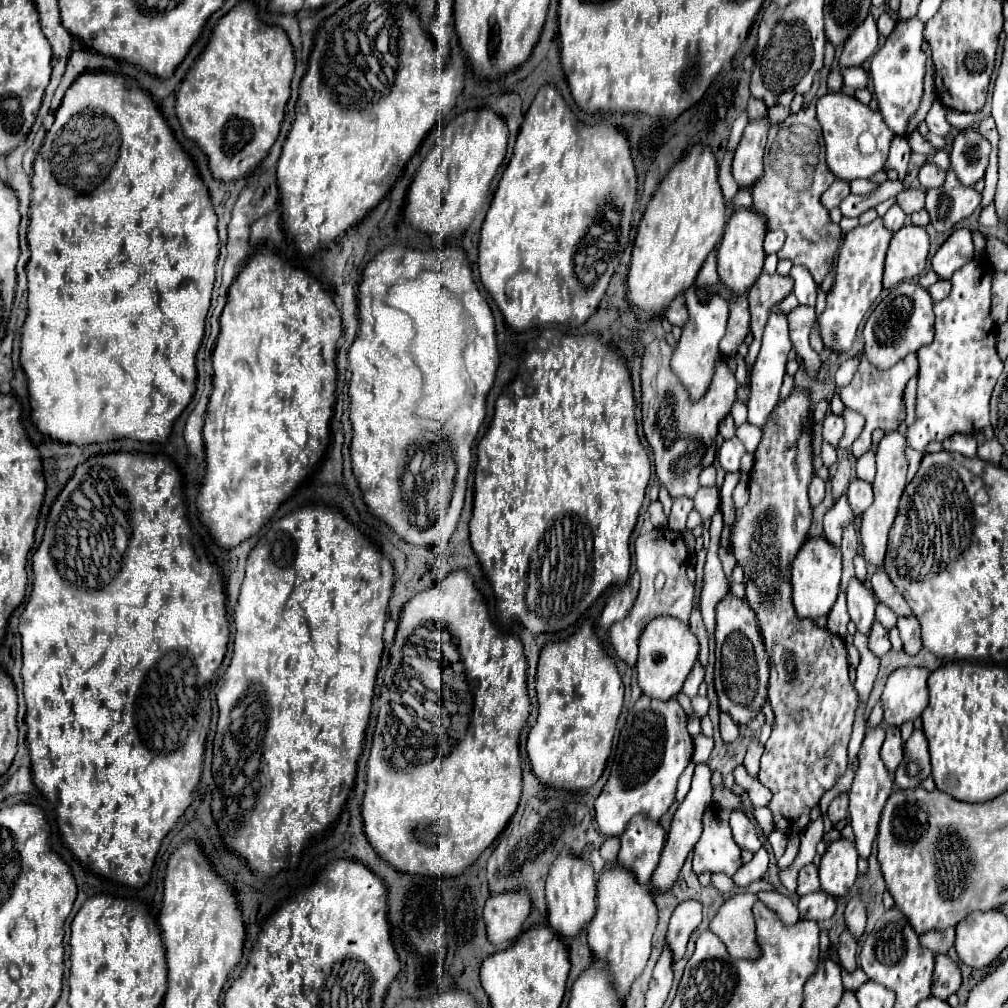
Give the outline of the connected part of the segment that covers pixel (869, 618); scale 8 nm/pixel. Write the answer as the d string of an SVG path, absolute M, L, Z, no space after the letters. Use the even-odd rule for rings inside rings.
M857 578L849 582L847 612L851 622L857 626L857 632L869 636L869 630L875 622L875 598L869 590L869 584L861 584Z

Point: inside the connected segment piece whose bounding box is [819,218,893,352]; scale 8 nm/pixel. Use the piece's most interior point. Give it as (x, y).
(860, 268)

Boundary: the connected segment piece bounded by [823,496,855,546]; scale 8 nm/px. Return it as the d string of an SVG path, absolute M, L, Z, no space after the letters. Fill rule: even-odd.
M841 496L841 498L835 502L835 506L825 514L825 520L823 520L825 538L827 538L831 544L839 546L845 528L847 528L849 524L853 524L853 522L855 522L855 514L851 512L851 508L849 508L849 504L847 504L847 498Z

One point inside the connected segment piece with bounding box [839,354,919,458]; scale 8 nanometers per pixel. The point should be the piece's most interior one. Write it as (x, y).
(878, 396)

